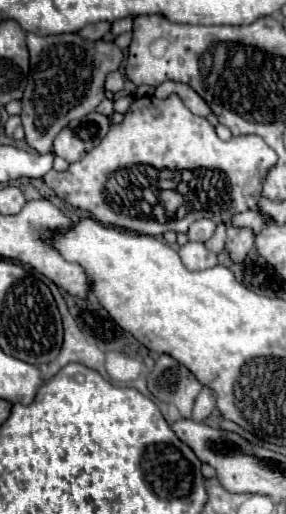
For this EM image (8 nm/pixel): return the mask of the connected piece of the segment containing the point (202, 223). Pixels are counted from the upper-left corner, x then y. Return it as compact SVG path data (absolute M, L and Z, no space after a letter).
M202 218L198 222L192 222L190 224L190 230L188 230L188 240L194 240L194 242L206 242L216 230L216 224L208 218Z

